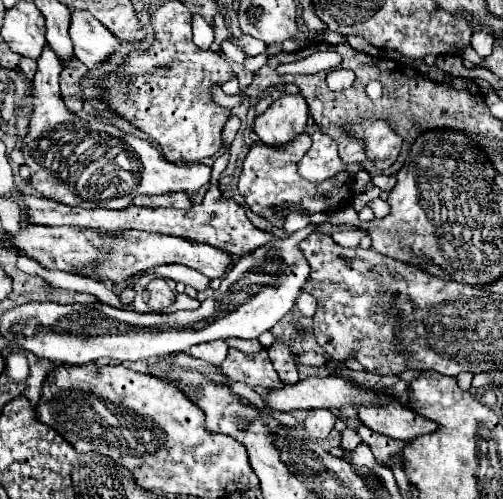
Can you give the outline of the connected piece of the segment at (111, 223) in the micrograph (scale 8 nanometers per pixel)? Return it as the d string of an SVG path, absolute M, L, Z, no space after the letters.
M214 176L210 182L210 188L202 200L202 204L194 204L188 210L174 210L174 208L144 208L144 206L128 206L122 210L108 210L108 208L80 208L80 206L66 206L56 204L44 198L24 196L24 202L28 206L28 222L30 224L44 224L44 226L80 226L80 228L92 228L102 232L122 232L122 230L146 230L156 234L170 234L170 236L182 236L190 238L194 242L206 242L210 246L216 246L224 252L244 256L246 252L256 250L258 246L264 246L268 242L274 242L274 236L268 232L262 232L252 226L252 222L246 218L244 208L236 204L232 198L222 198L218 190L218 178Z

